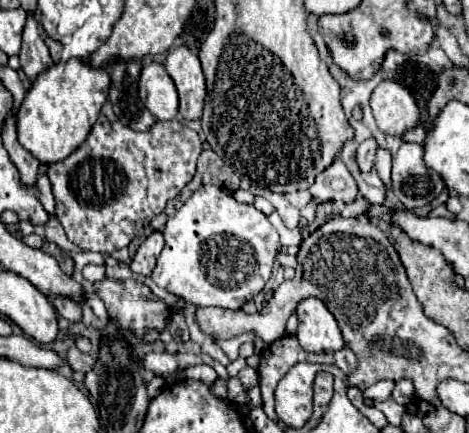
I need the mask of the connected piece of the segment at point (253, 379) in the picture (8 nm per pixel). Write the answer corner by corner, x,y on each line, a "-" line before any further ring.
245,367
245,369
241,369
237,377
241,379
241,383
243,383
243,389
251,389
251,387
255,387
255,385
259,383
257,371
255,371
253,367

